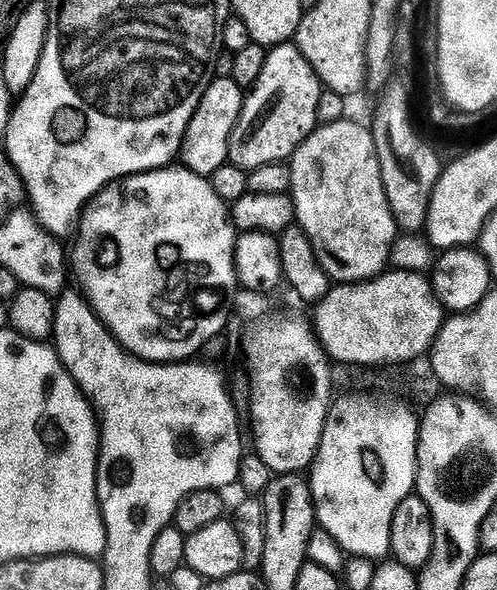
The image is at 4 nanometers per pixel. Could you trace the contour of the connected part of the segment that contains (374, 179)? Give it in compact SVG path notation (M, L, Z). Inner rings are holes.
M344 119L334 124L321 124L314 128L288 161L296 223L307 234L319 266L323 266L330 281L337 284L363 284L367 280L376 280L386 271L393 246L399 239L399 229L389 209L373 137L370 129Z

